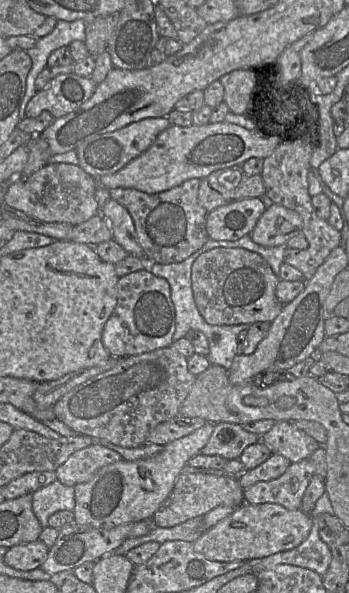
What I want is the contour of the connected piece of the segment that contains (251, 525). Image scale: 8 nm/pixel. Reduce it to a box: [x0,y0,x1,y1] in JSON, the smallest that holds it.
[193,503,312,562]

